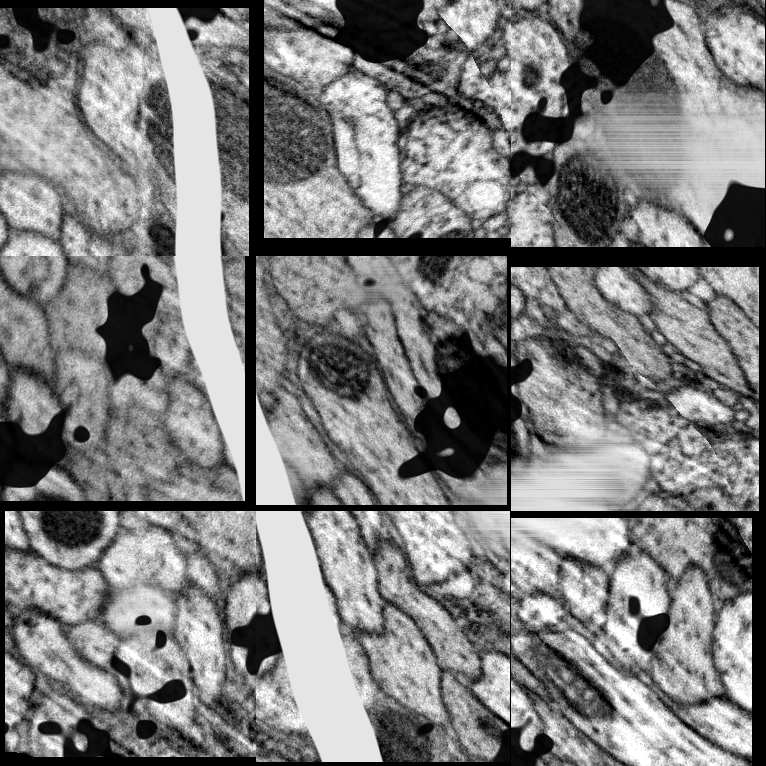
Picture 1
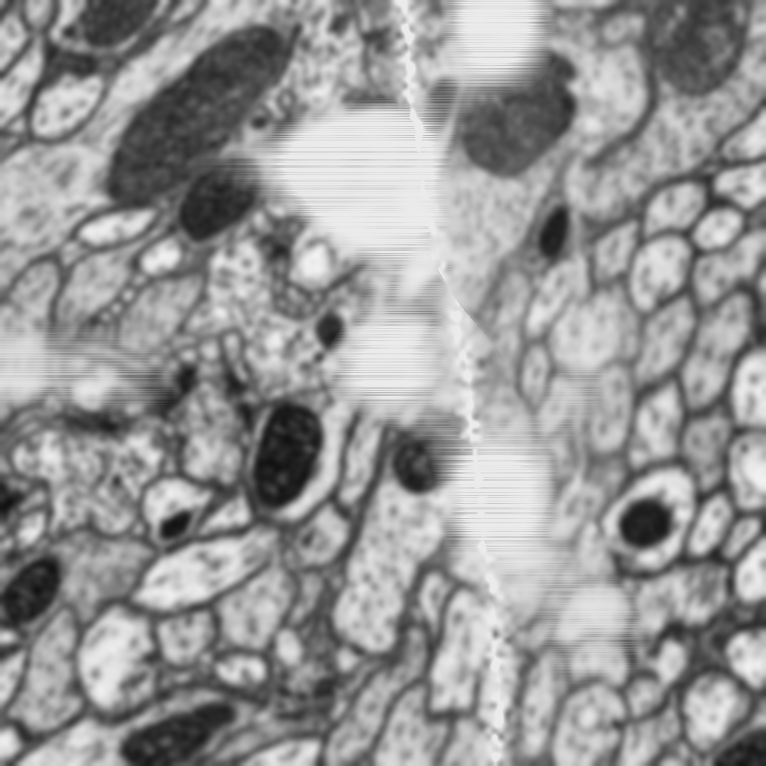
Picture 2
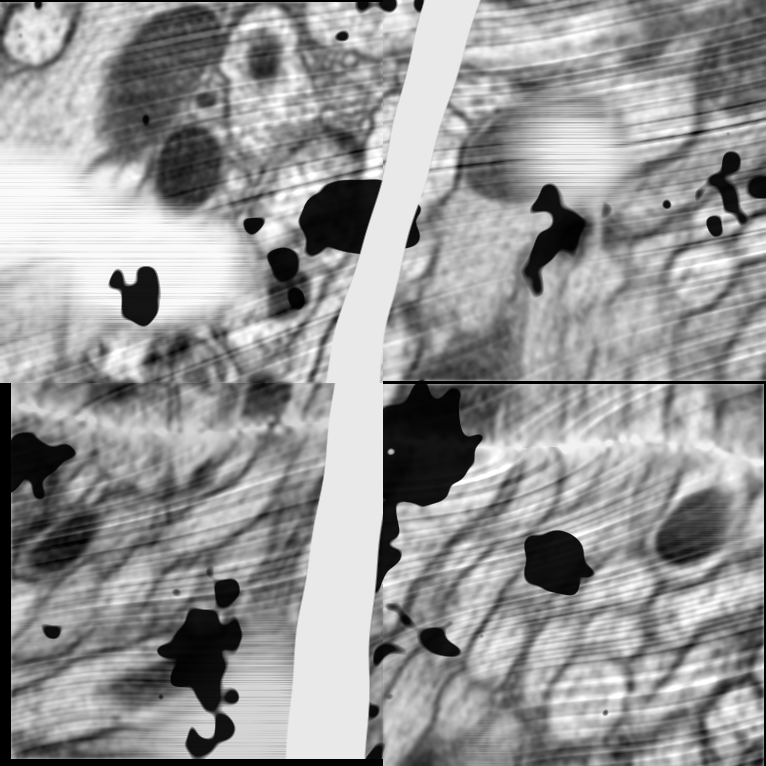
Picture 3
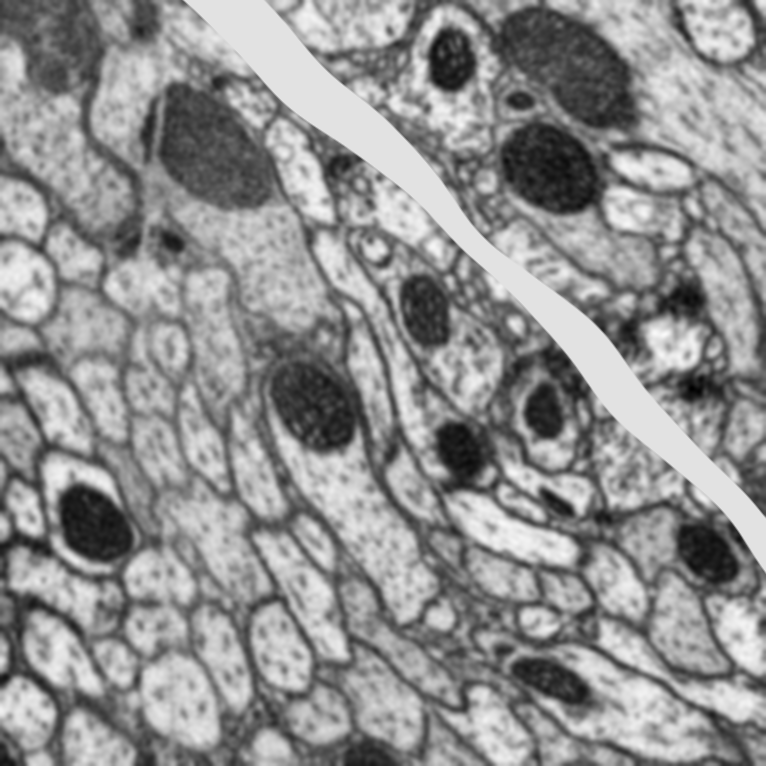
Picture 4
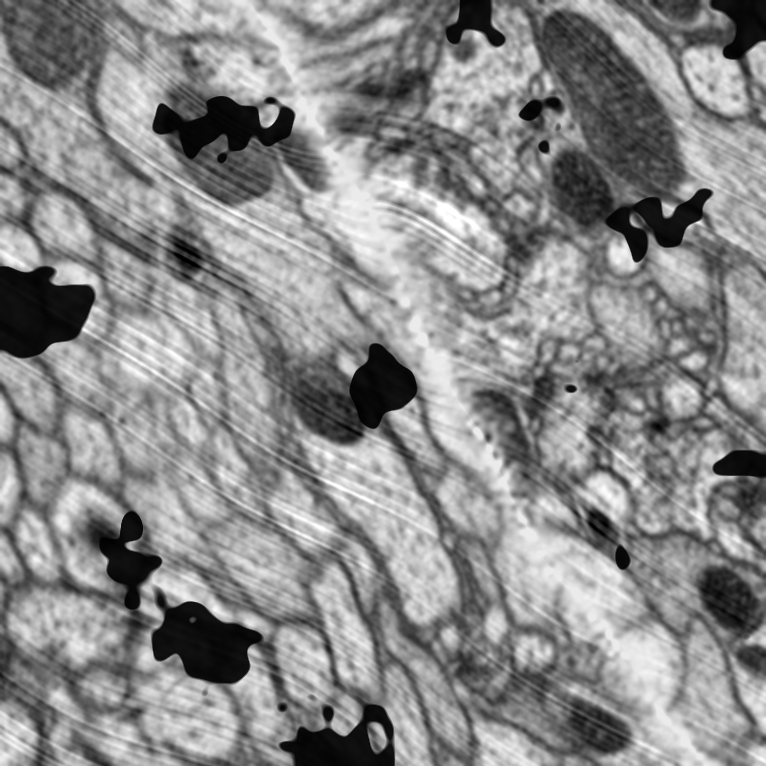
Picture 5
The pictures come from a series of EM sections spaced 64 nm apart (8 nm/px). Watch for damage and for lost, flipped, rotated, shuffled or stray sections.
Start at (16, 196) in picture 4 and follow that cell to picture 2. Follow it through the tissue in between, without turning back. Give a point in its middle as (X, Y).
(678, 207)

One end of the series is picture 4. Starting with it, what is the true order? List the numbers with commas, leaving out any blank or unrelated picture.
4, 3, 1, 2, 5

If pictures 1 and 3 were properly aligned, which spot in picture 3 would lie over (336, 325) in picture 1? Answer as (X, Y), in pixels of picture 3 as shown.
(450, 351)

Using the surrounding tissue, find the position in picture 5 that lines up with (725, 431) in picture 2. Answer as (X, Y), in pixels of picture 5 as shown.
(16, 440)

